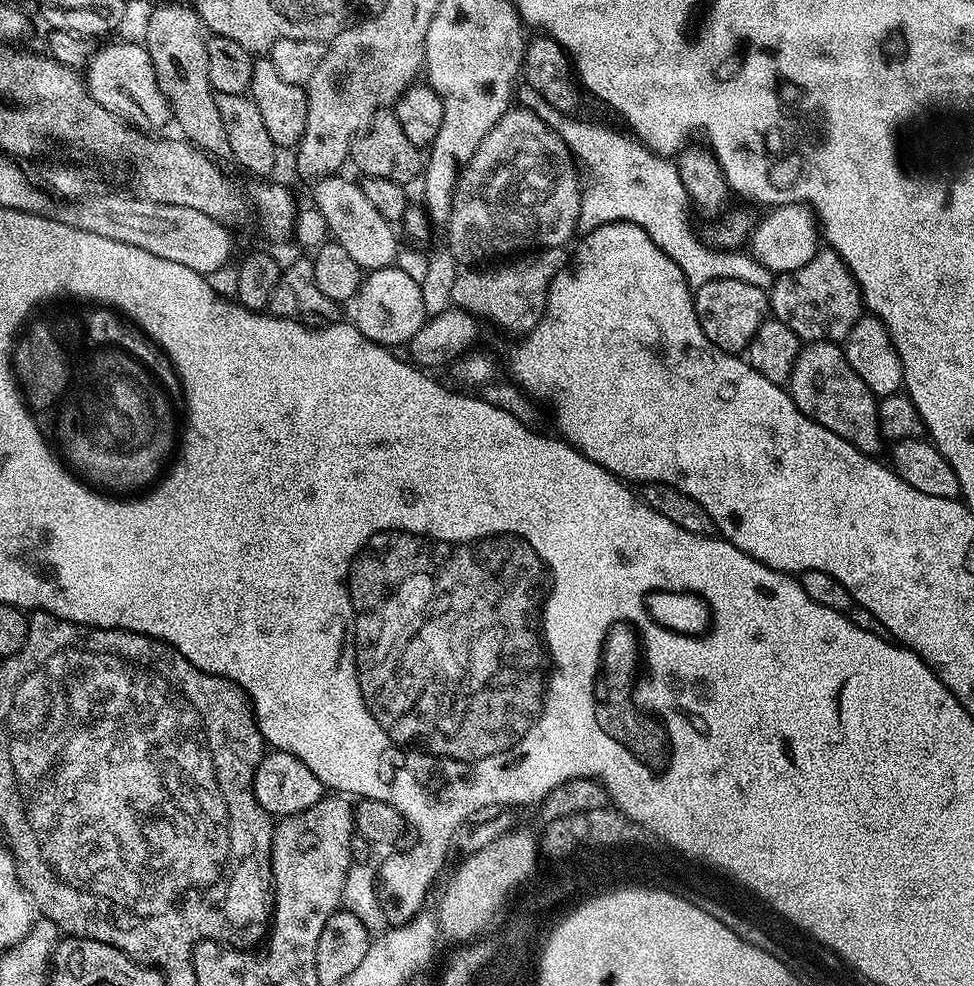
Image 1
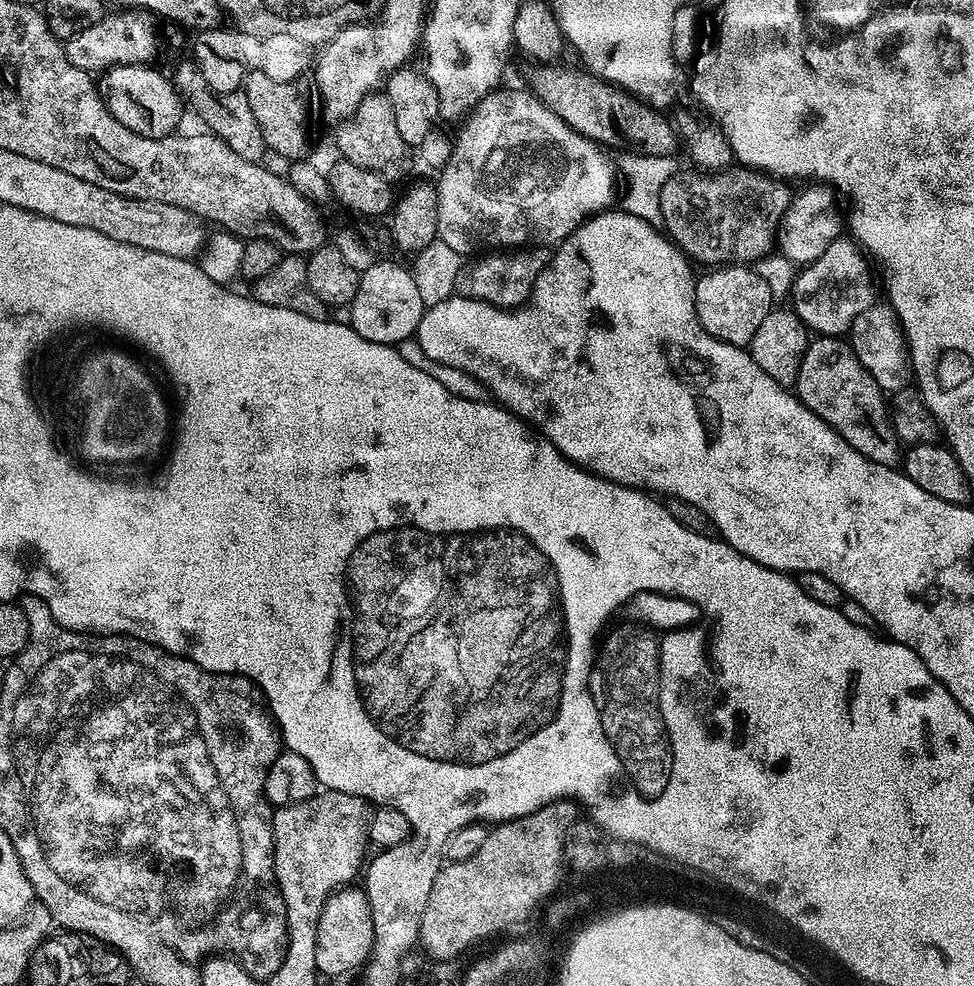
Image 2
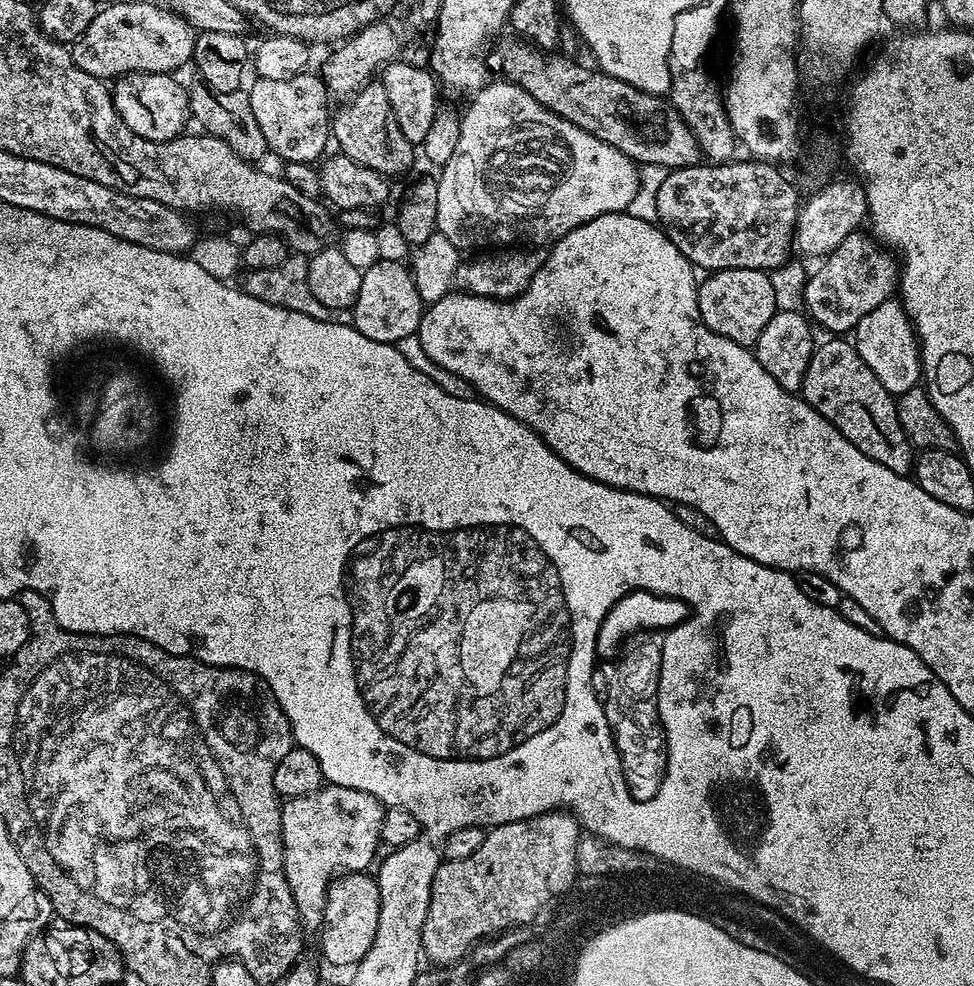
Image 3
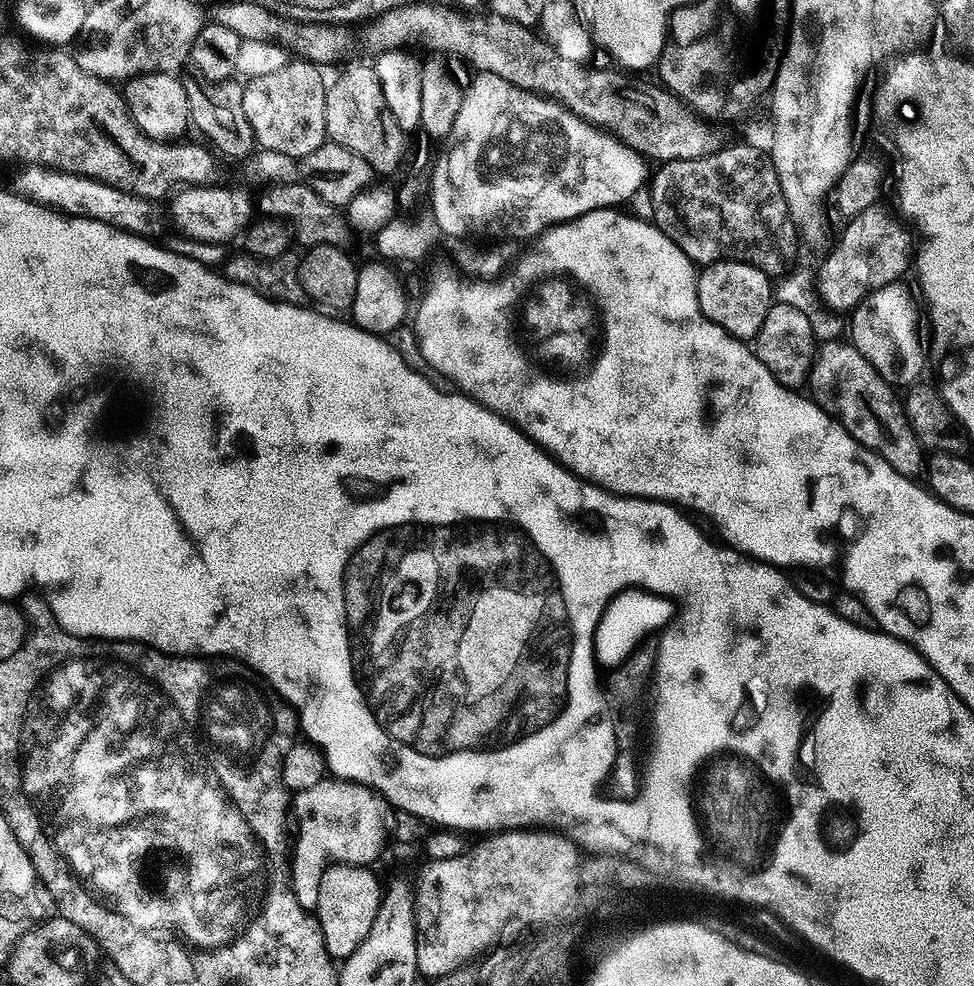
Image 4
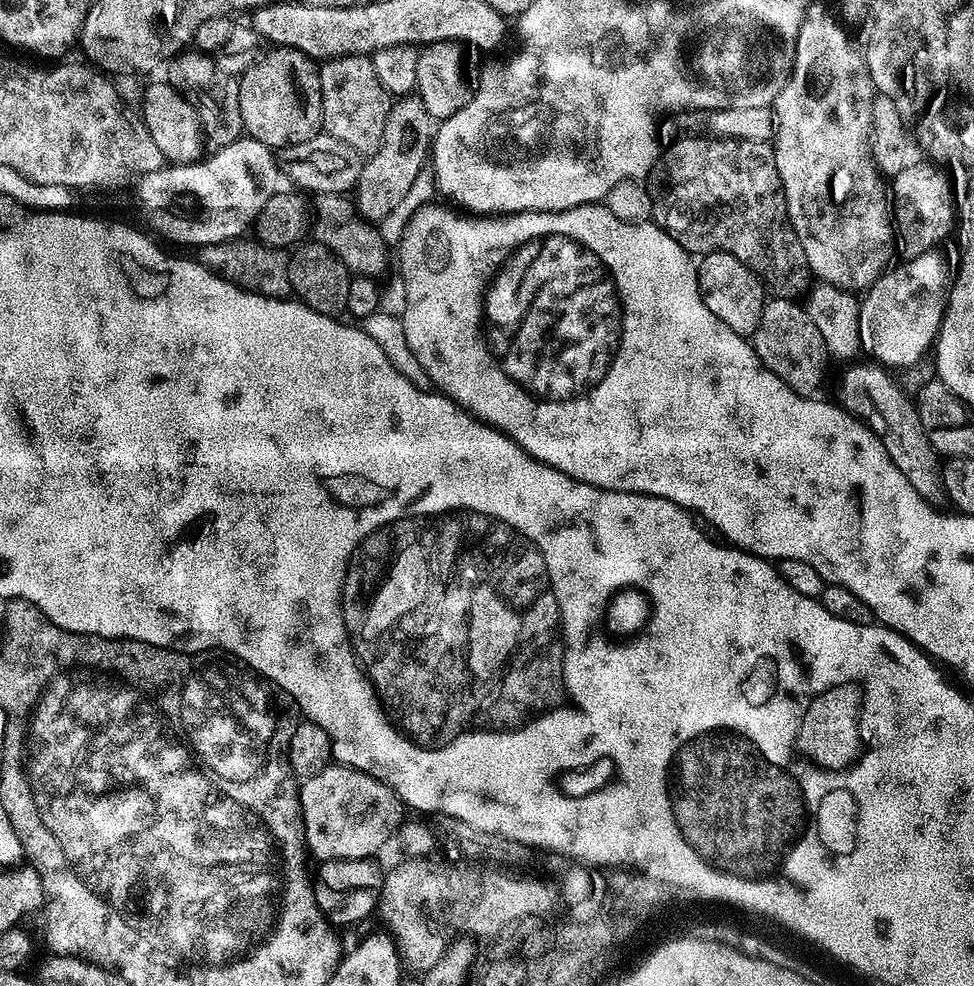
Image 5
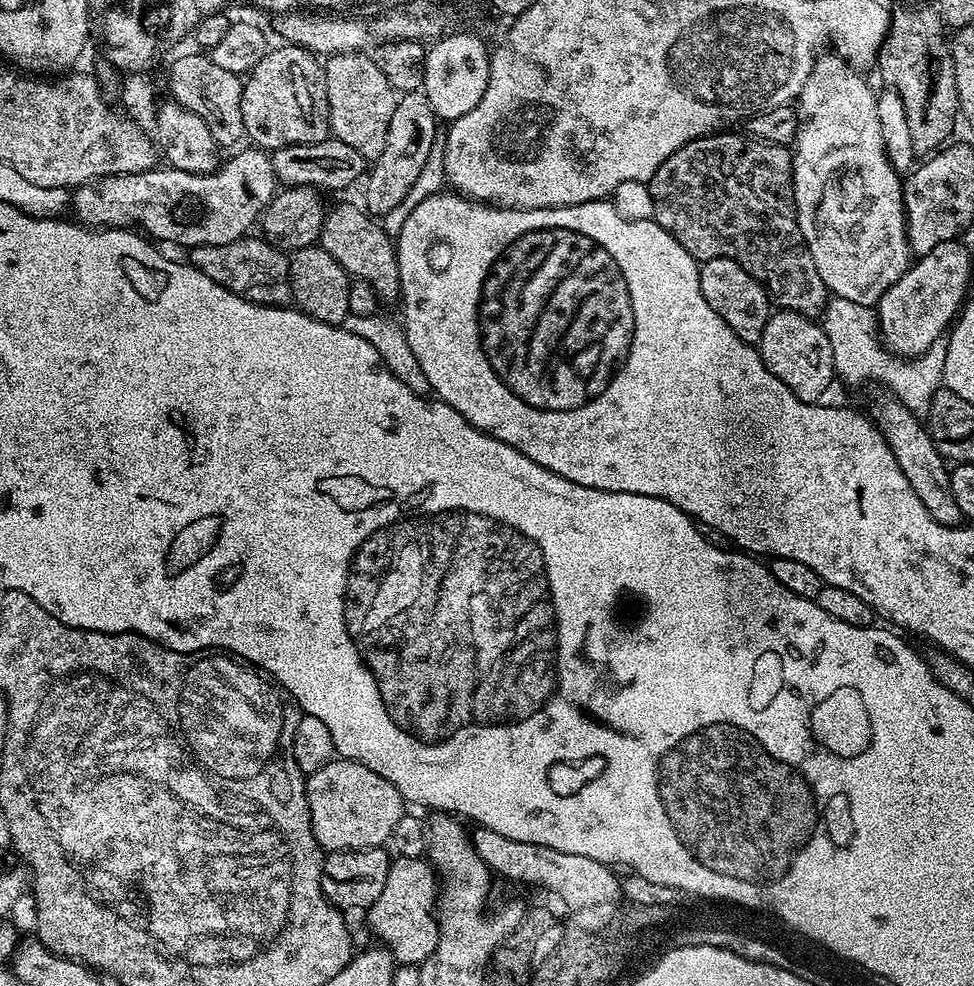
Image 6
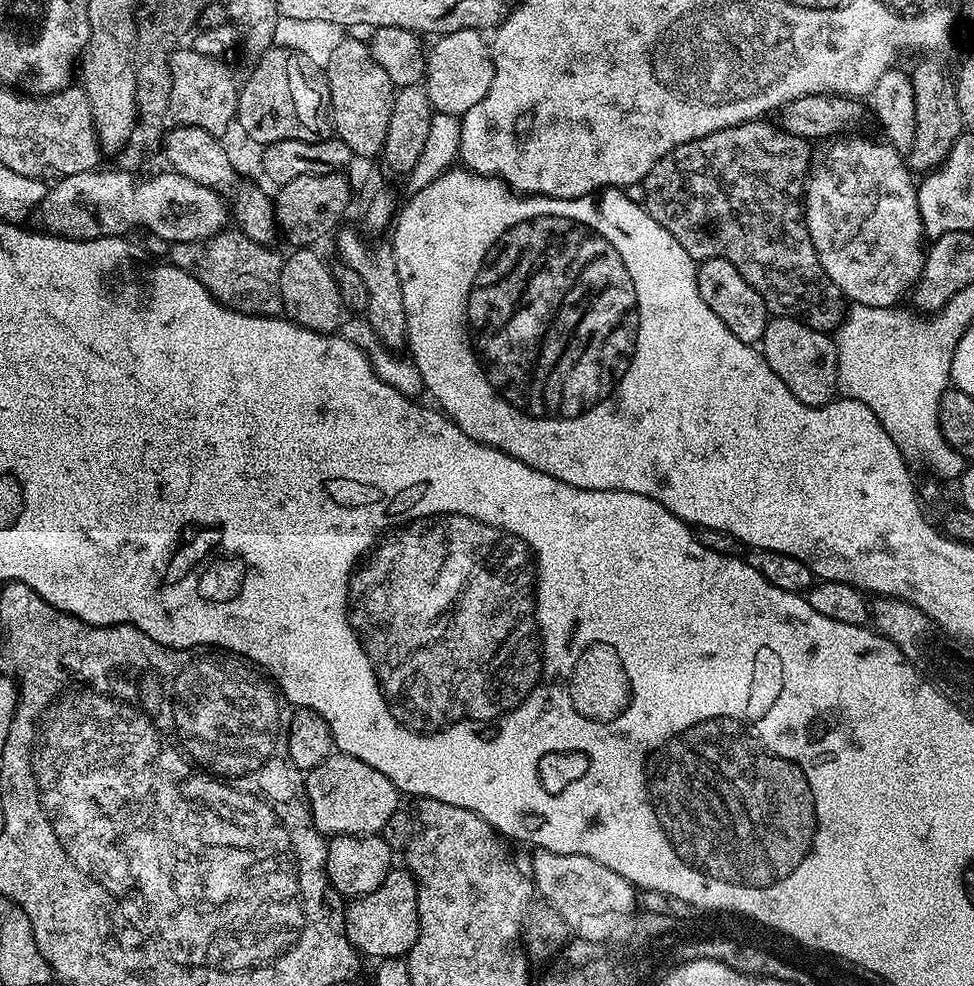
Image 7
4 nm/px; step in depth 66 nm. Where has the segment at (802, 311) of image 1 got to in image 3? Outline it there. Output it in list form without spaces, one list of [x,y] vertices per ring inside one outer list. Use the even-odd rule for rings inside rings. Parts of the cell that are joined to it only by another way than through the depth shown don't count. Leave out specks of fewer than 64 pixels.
[[[851,232],[833,252],[819,261],[820,269],[804,282],[802,304],[805,304],[807,315],[817,325],[825,324],[832,334],[851,333],[861,317],[891,295],[890,288],[894,286],[893,277],[891,280],[884,273],[887,262],[876,256],[875,250],[868,245],[869,237],[861,232]]]

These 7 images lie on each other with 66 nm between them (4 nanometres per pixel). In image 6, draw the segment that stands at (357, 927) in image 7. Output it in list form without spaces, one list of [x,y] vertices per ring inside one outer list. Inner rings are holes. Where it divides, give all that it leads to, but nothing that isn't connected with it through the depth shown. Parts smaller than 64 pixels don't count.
[[[415,856],[409,860],[396,858],[388,865],[386,886],[382,894],[366,909],[368,924],[392,954],[397,965],[415,964],[417,966],[430,958],[430,954],[440,941],[438,916],[434,905],[438,900],[438,876],[427,859]]]

